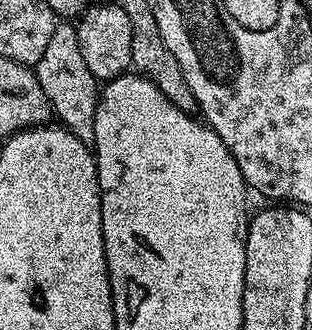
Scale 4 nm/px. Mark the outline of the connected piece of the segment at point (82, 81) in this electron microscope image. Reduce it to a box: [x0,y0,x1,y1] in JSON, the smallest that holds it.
[34,23,98,145]

